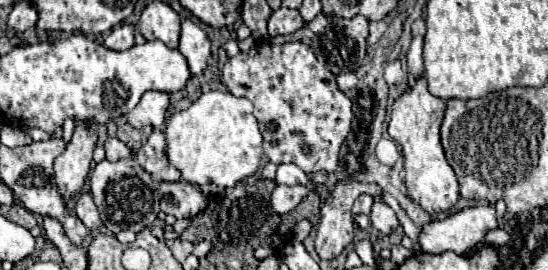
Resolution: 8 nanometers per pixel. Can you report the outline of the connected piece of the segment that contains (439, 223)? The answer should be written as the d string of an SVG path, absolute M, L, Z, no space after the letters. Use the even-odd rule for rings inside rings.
M472 206L472 208L464 208L456 214L450 214L442 220L432 220L428 224L422 226L420 232L420 250L428 252L428 254L442 254L442 252L456 252L456 254L464 254L472 248L476 248L478 244L482 244L484 236L488 230L494 230L498 226L496 222L496 212L494 206Z

